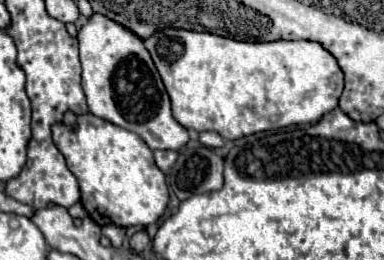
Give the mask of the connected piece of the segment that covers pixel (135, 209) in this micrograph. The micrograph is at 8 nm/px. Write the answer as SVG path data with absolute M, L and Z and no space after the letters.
M92 113L80 115L74 131L62 123L56 123L52 127L52 137L56 147L66 157L68 169L80 183L80 201L84 209L98 225L114 223L120 227L148 227L164 215L170 203L166 177L158 165L154 165L154 153L142 137L112 125L110 121L98 119Z

